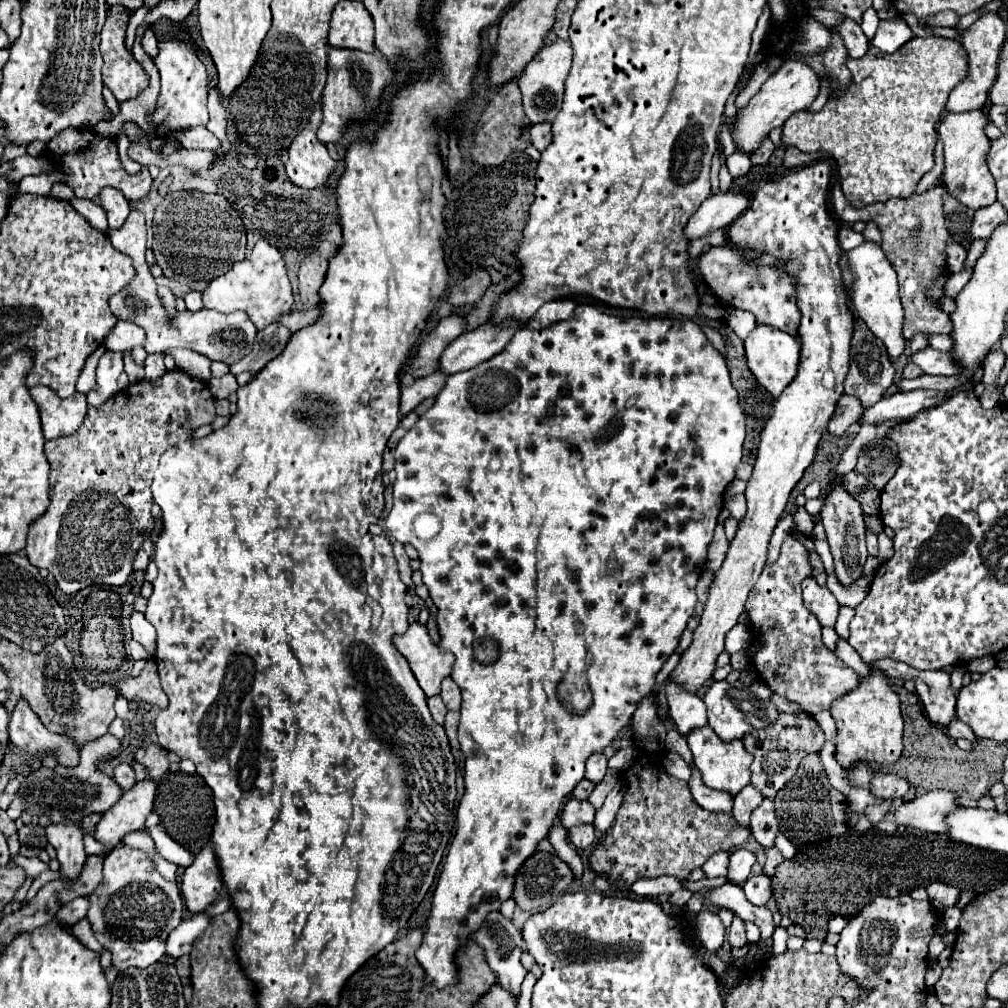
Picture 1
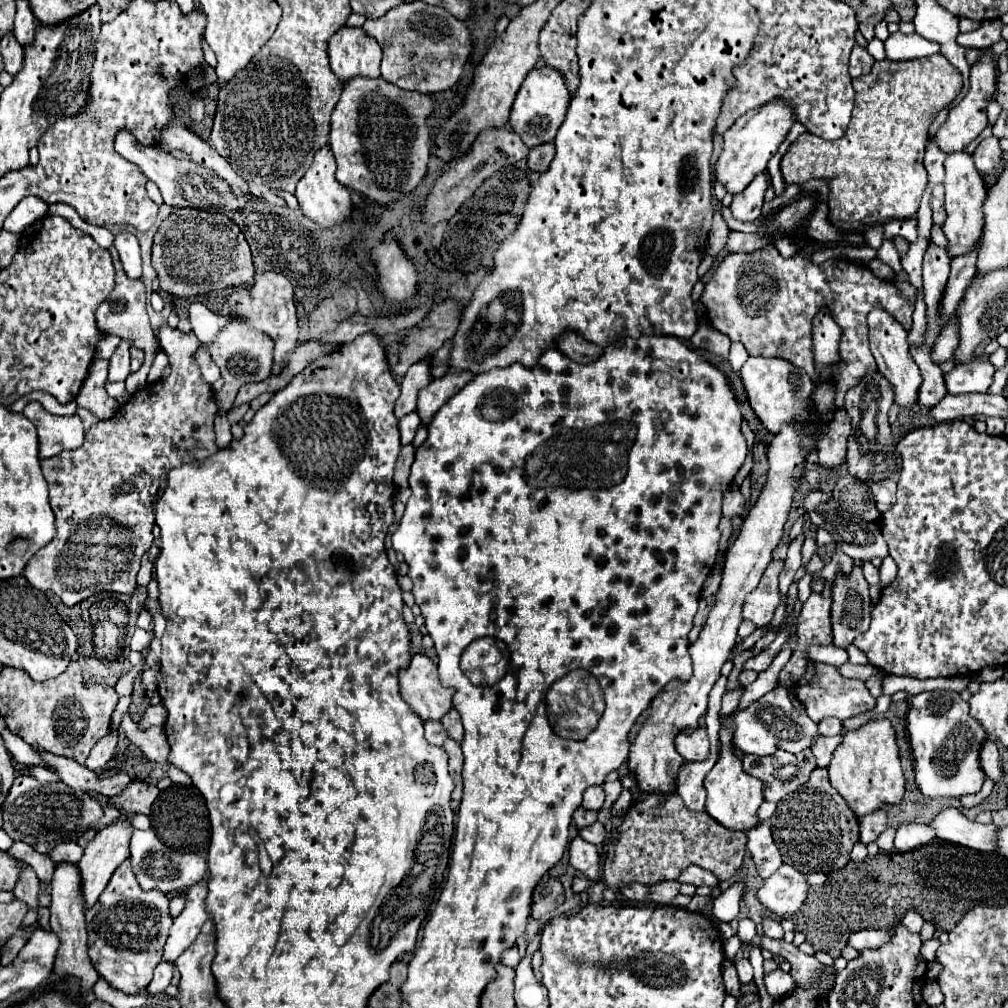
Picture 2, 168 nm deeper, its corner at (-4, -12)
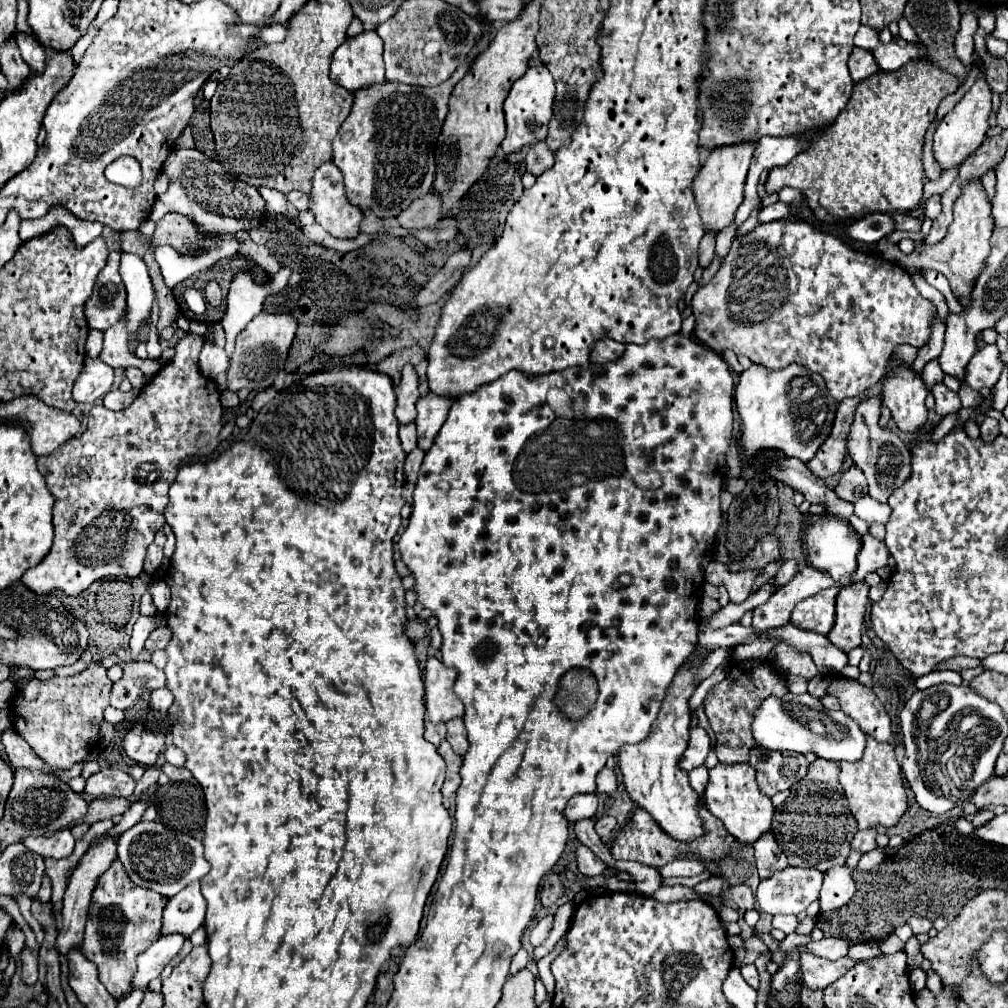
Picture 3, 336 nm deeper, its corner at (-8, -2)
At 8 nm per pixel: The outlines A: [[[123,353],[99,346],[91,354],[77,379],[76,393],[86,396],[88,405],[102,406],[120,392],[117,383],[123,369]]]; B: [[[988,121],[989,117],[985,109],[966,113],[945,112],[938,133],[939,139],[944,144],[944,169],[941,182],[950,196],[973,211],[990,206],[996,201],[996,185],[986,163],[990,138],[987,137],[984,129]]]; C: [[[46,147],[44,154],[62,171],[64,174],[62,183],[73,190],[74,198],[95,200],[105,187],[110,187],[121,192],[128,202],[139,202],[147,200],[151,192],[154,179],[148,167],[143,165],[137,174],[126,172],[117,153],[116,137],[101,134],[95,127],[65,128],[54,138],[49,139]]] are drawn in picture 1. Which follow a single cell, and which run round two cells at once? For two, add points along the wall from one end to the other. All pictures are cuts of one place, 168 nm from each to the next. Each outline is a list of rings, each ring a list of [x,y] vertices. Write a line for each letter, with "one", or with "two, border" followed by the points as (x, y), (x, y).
A: two, border (106, 350), (100, 356), (95, 368), (97, 386), (88, 393), (87, 397)
B: one
C: one

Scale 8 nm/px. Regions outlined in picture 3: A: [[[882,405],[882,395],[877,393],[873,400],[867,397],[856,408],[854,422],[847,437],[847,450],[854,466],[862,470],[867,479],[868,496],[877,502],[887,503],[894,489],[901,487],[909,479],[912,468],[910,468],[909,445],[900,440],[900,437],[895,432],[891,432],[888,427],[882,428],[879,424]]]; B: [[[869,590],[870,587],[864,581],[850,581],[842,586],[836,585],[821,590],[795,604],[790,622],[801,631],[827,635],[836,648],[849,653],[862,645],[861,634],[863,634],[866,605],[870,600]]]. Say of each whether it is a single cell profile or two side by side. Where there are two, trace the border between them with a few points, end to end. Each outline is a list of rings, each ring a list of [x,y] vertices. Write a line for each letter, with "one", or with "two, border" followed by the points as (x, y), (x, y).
A: one
B: two, border (841, 586), (835, 597), (834, 621), (827, 634)

